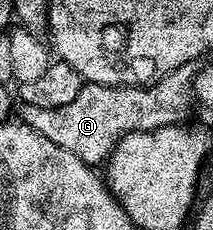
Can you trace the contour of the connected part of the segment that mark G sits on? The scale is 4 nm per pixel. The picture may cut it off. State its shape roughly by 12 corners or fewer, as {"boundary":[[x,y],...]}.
{"boundary":[[189,65],[146,86],[85,83],[21,121],[91,166],[131,131],[185,123]]}

